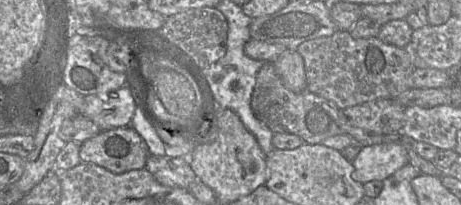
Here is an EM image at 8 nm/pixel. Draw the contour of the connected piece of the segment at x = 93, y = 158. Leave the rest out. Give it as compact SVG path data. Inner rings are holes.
M129 126L101 131L80 145L82 162L94 163L115 174L145 168L150 155L145 140Z

